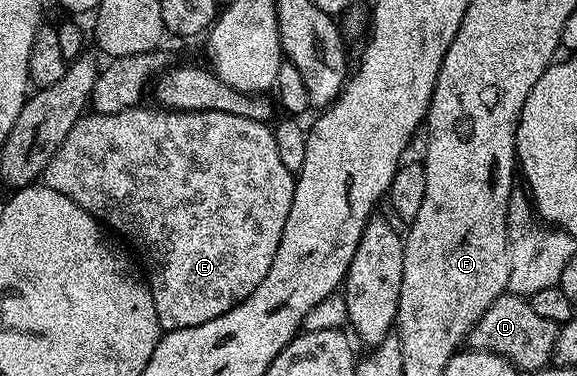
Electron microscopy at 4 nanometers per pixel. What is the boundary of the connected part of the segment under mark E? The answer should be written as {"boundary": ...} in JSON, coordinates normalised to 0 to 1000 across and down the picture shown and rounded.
{"boundary":[[[244,277],[196,303],[147,301],[146,311],[132,322],[128,340],[121,340],[114,372],[107,372],[107,394],[94,404],[94,426],[87,426],[87,436],[76,452],[73,484],[75,492],[94,500],[94,511],[107,511],[107,521],[121,521],[128,543],[156,564],[203,625],[217,622],[236,652],[244,686],[241,694],[253,710],[253,747],[267,787],[279,880],[336,872],[343,862],[357,862],[357,851],[371,851],[371,840],[385,840],[399,830],[399,819],[426,798],[426,787],[433,787],[433,777],[440,777],[440,766],[447,766],[447,755],[461,745],[475,702],[475,670],[482,670],[482,649],[489,649],[489,617],[496,606],[496,574],[503,574],[503,543],[510,532],[513,479],[496,447],[496,436],[489,436],[489,423],[482,418],[482,394],[475,386],[470,332],[426,319],[426,309],[406,309],[399,298],[282,287],[255,293],[253,285],[255,279]]]}

